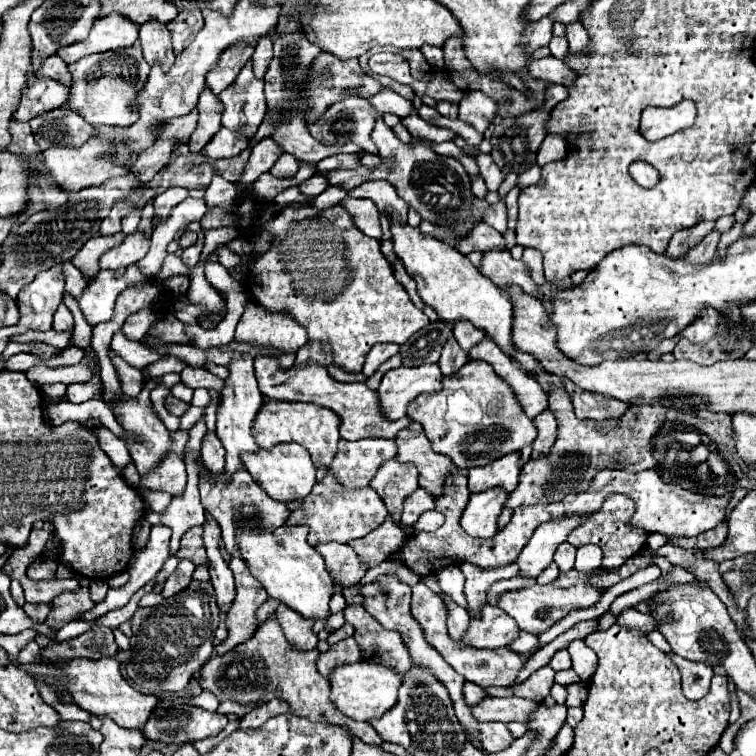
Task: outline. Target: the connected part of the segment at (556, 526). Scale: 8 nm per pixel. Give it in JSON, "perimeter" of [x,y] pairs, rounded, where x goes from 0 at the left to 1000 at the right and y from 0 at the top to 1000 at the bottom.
{"perimeter":[[[759,683],[714,693],[704,706],[701,717],[683,738],[683,746],[688,749],[688,762],[712,762],[730,743],[738,720],[743,720],[770,688],[772,683]]]}

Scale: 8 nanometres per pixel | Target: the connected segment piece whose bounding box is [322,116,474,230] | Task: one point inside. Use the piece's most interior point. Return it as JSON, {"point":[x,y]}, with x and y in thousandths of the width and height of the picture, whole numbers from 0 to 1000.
{"point":[578,247]}

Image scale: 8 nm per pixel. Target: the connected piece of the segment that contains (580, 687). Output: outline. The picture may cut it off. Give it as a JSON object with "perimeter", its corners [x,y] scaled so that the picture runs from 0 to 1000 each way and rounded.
{"perimeter":[[[765,902],[765,905],[754,905],[751,907],[751,926],[749,926],[749,934],[770,934],[772,926],[778,921],[778,910],[775,905]]]}

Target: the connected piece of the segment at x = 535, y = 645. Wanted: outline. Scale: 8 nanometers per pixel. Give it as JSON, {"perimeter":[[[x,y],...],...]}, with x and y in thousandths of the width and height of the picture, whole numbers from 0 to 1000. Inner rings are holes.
{"perimeter":[[[688,836],[685,847],[680,847],[680,849],[675,852],[675,857],[677,857],[680,862],[693,862],[693,860],[712,860],[712,857],[714,857],[714,847],[712,847],[712,841],[706,841],[706,839]]]}

